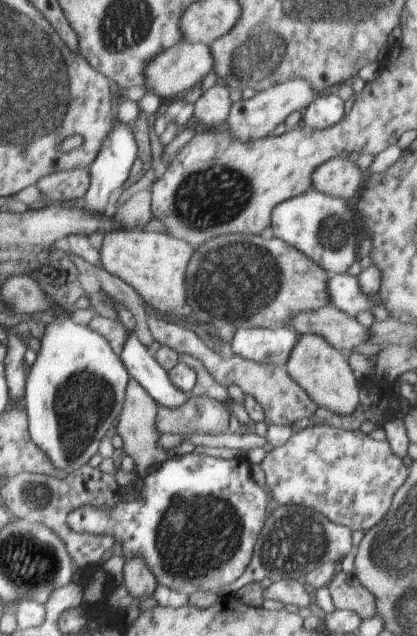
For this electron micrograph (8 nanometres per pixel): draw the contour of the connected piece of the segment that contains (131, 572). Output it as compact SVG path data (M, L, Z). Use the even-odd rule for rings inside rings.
M141 556L126 558L123 566L123 582L131 596L139 599L153 597L158 580Z

